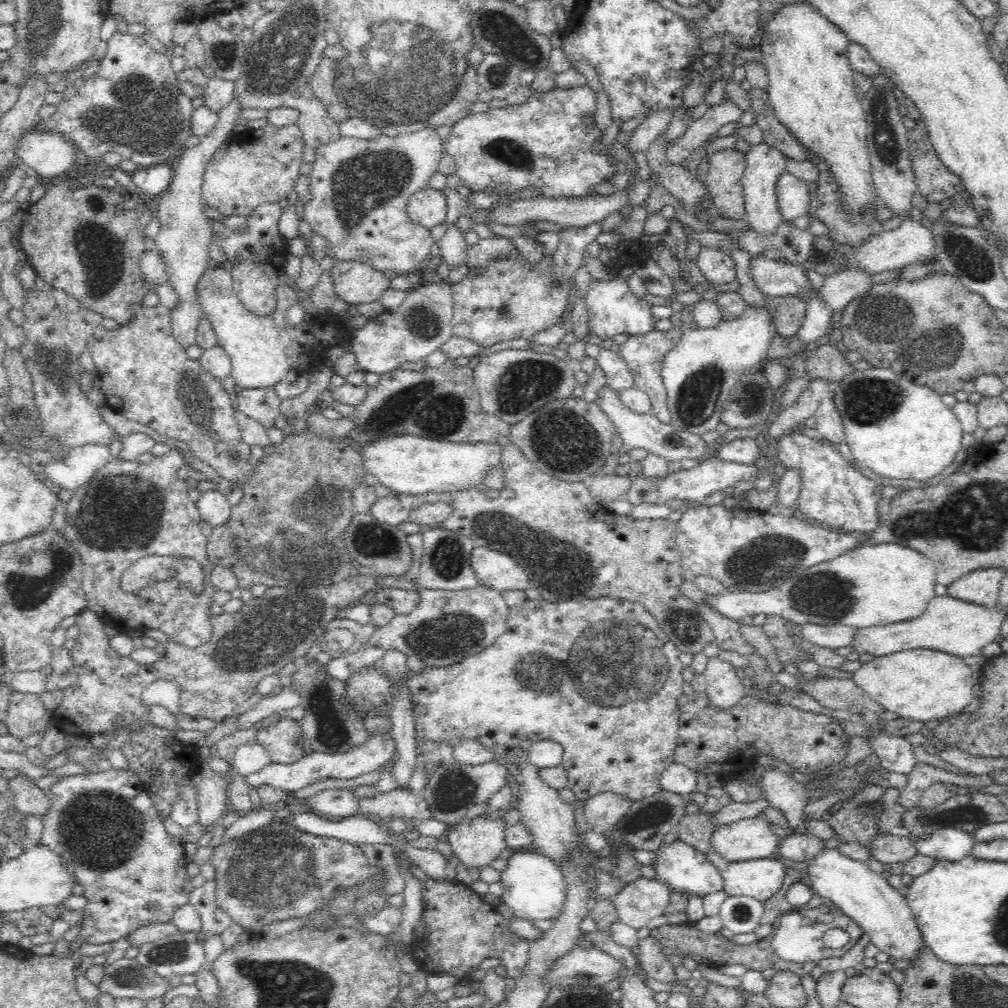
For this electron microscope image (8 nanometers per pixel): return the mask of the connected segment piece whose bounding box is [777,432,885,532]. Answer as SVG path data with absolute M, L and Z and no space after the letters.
M802 432L780 437L778 446L778 460L787 469L798 468L802 473L802 490L796 504L796 510L802 518L840 532L876 532L880 528L882 520L878 511L878 502L885 499L881 496L884 484L868 479L852 468L842 458L835 446L831 447L829 444L812 440L811 437L803 435Z

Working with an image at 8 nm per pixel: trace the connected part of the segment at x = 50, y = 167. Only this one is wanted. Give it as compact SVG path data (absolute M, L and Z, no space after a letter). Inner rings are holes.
M33 129L16 142L13 166L36 170L39 180L56 180L78 160L74 145L62 135Z

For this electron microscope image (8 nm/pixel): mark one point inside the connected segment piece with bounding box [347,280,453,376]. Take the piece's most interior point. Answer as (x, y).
(422, 324)

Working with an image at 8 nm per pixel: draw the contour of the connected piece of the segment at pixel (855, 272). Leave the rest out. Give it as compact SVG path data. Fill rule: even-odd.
M848 268L845 271L826 277L818 293L823 297L825 303L831 306L832 310L844 310L854 299L863 297L876 284L872 281L874 275L876 275L876 272L872 274L863 268Z

